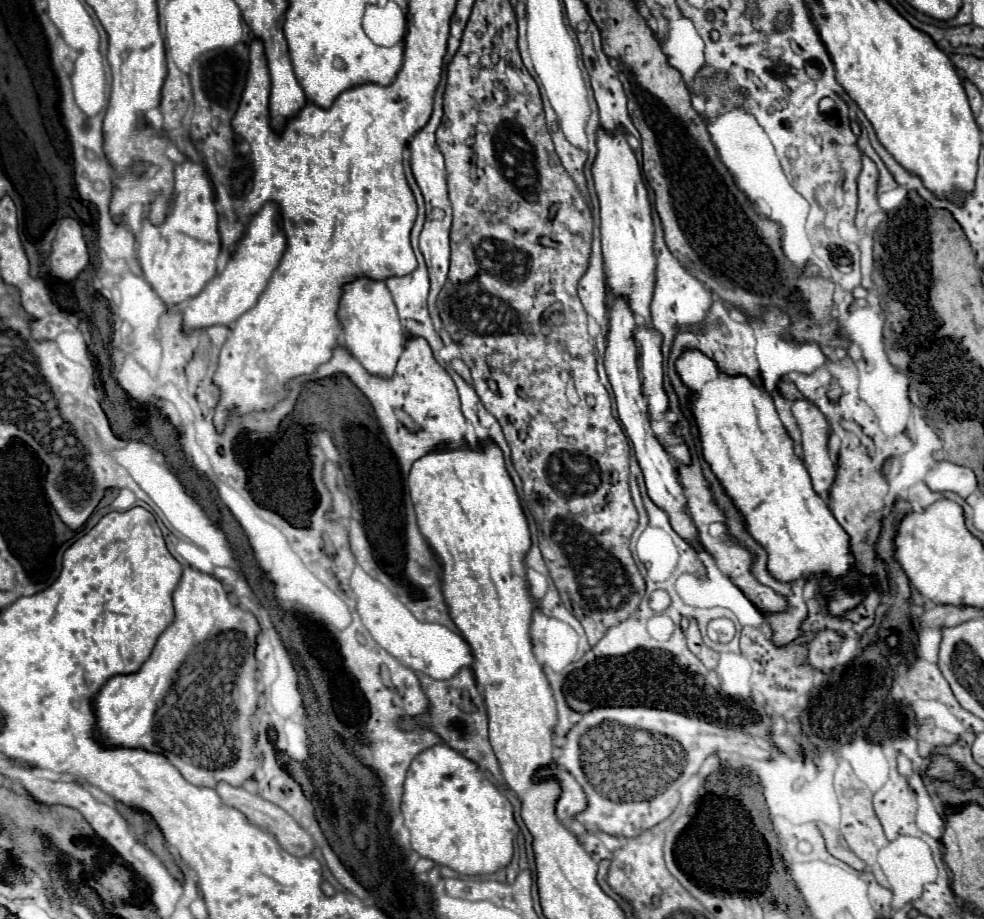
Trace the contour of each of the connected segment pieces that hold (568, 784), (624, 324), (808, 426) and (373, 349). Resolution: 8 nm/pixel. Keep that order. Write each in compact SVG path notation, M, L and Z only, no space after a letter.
M542 768L538 774L538 778L550 778L550 776L556 776L562 784L562 794L560 794L560 800L556 804L556 814L560 820L574 820L576 814L584 812L586 806L588 806L588 800L586 800L586 794L582 790L582 786L564 770L560 768Z
M614 298L612 306L608 308L610 312L610 332L608 332L608 346L606 346L606 368L608 368L608 378L616 396L616 406L618 406L618 414L620 414L620 422L624 426L626 436L630 438L632 446L634 446L634 454L636 460L642 468L644 474L644 482L646 482L646 492L650 496L650 500L668 514L670 518L670 526L674 528L674 532L686 540L688 544L696 544L700 542L698 536L698 528L690 518L688 512L688 500L684 496L682 484L678 482L678 468L676 464L672 464L672 458L668 456L668 452L664 452L664 448L660 448L660 442L654 438L650 420L648 420L648 408L644 404L644 396L640 396L640 376L638 376L638 348L636 342L632 340L632 332L634 332L634 316L628 308L628 302L624 298Z
M806 398L794 400L792 412L802 432L802 448L804 448L806 466L812 478L812 486L818 496L828 498L836 478L836 464L830 460L828 438L826 438L828 422L824 414Z
M356 280L348 284L340 300L340 320L344 324L342 344L350 350L350 354L368 370L368 374L390 378L400 354L404 352L406 338L386 284L380 284L378 280Z

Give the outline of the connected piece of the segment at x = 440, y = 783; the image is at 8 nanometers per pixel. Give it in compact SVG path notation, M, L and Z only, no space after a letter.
M436 744L422 750L410 764L404 780L402 796L402 818L410 830L410 844L422 856L438 866L450 866L460 874L482 876L494 874L512 860L512 840L518 834L512 804L498 792L498 788L486 778L478 764L464 758L460 752L446 744Z

